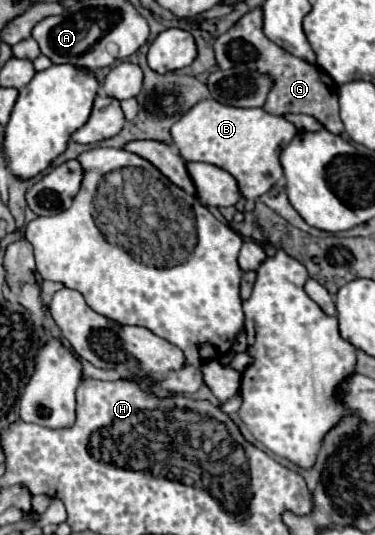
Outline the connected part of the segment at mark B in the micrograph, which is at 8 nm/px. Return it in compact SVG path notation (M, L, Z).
M213 98L197 102L171 126L171 138L181 158L185 162L207 162L233 174L247 202L257 202L283 176L279 154L295 132L295 126L283 116L267 114L263 108L225 106Z

